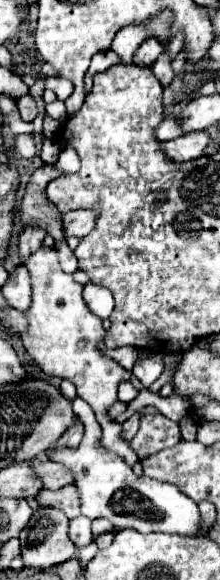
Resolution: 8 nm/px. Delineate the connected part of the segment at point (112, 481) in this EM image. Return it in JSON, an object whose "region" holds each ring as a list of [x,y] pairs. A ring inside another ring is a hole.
{"region":[[[79,396],[73,400],[75,414],[85,426],[85,436],[77,450],[49,450],[49,458],[71,468],[75,474],[75,486],[81,498],[81,514],[87,518],[105,518],[115,528],[133,528],[143,534],[147,532],[167,532],[179,536],[197,536],[199,534],[199,510],[197,504],[179,492],[177,486],[167,482],[157,482],[145,476],[135,476],[131,466],[123,462],[117,454],[105,452],[99,446],[101,428],[95,420],[93,410]]]}

